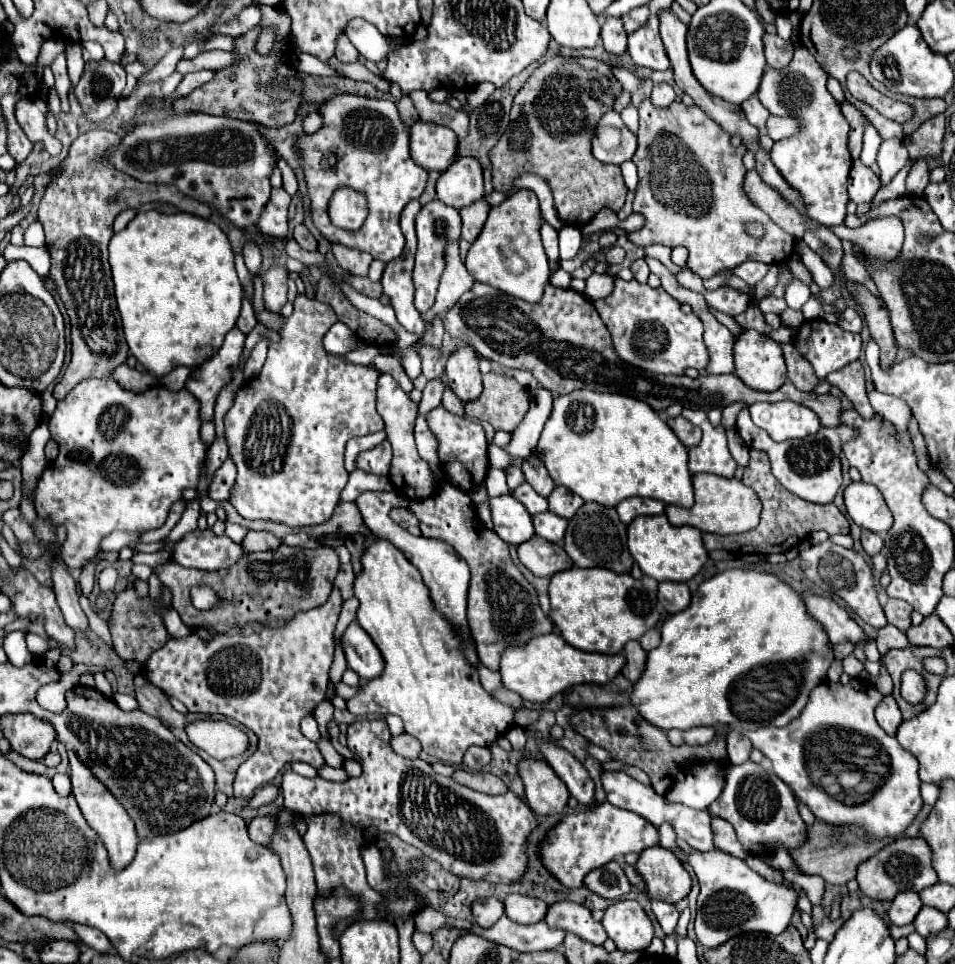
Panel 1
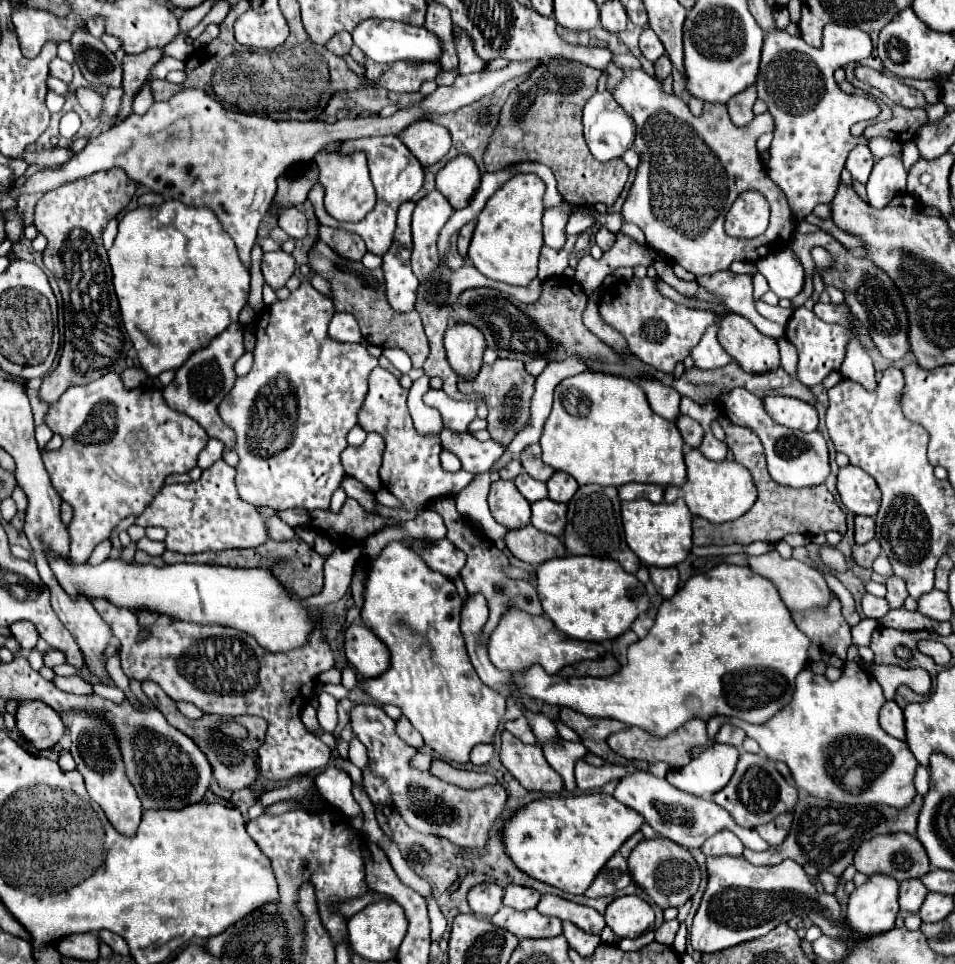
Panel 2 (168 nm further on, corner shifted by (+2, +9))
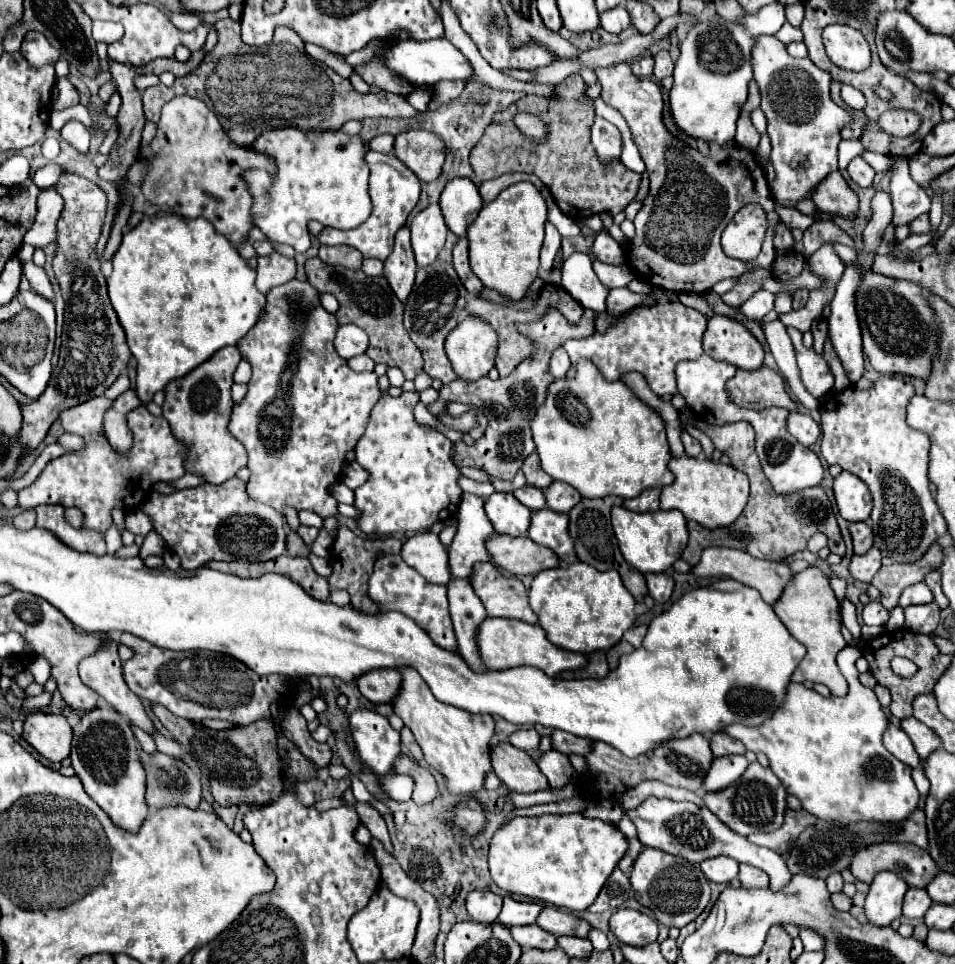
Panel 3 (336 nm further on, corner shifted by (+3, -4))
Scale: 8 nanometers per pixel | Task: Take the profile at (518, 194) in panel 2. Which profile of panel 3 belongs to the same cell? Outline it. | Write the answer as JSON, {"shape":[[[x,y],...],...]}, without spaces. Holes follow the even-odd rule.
{"shape":[[[528,181],[506,187],[492,203],[486,203],[468,227],[470,265],[478,279],[510,299],[522,299],[538,277],[538,253],[544,239],[546,201]]]}

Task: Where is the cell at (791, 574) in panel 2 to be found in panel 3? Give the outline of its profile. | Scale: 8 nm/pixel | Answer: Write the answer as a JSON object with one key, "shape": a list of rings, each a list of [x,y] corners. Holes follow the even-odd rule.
{"shape":[[[708,547],[702,553],[700,563],[692,569],[694,575],[700,577],[730,577],[736,579],[748,587],[754,587],[760,591],[762,599],[770,605],[776,603],[776,599],[780,599],[780,595],[784,593],[784,587],[790,583],[792,579],[792,571],[786,563],[778,563],[778,561],[762,561],[756,559],[744,551],[736,551],[736,549],[728,549],[728,547]]]}

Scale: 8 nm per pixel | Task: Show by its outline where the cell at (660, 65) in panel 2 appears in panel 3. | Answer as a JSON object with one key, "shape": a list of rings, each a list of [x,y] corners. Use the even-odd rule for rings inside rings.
{"shape":[[[660,51],[658,55],[654,55],[656,59],[656,67],[654,67],[654,75],[658,81],[662,81],[664,77],[670,77],[672,75],[672,69],[674,69],[674,61],[670,57],[668,51]]]}

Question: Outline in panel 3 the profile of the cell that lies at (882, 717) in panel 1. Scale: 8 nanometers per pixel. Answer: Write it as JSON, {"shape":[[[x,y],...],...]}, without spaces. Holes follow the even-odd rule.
{"shape":[[[888,725],[886,731],[884,731],[884,747],[894,755],[898,757],[902,763],[910,765],[910,767],[918,767],[920,763],[920,757],[918,753],[914,751],[914,745],[910,741],[910,737],[896,725]]]}

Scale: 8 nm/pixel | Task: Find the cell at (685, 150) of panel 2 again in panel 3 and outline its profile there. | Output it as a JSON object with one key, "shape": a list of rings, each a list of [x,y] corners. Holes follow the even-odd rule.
{"shape":[[[626,63],[596,69],[596,75],[602,85],[604,103],[620,111],[626,119],[632,141],[646,163],[646,171],[650,171],[650,191],[634,219],[636,237],[630,243],[634,257],[642,257],[648,267],[662,277],[656,281],[664,281],[662,287],[676,293],[706,293],[726,277],[740,277],[750,269],[770,267],[774,261],[772,239],[780,215],[774,209],[770,185],[756,155],[736,141],[724,145],[708,143],[710,155],[702,155],[698,149],[674,137],[664,125],[664,99],[660,87],[650,79],[636,77]],[[748,203],[762,205],[768,218],[762,251],[752,265],[726,257],[720,247],[724,227],[734,213]]]}

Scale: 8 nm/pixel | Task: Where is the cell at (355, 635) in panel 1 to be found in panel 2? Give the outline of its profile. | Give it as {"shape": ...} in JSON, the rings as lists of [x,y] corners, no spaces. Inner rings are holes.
{"shape":[[[351,624],[345,630],[345,652],[363,678],[377,678],[391,664],[387,646],[363,624]]]}

